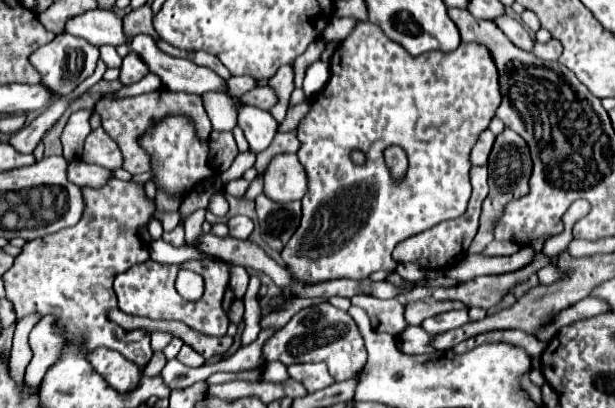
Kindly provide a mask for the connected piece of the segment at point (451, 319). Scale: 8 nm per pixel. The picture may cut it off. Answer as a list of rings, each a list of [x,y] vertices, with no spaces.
[[[461,309],[461,311],[447,311],[447,313],[441,313],[441,315],[435,315],[435,317],[429,317],[423,321],[423,329],[431,335],[437,335],[437,333],[445,333],[449,329],[457,329],[461,325],[465,325],[469,321],[469,315],[467,315],[467,309]]]

